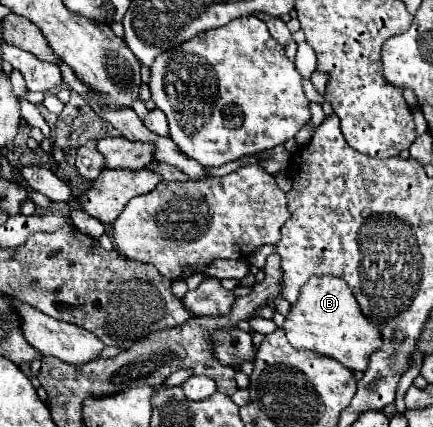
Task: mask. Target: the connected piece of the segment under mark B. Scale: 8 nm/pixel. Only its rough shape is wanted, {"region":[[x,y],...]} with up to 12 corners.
{"region":[[310,278],[284,322],[294,348],[368,368],[380,334],[348,284]]}

